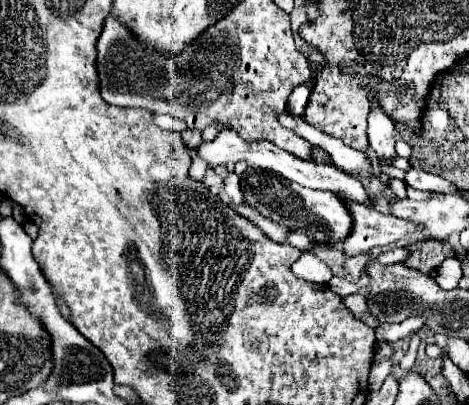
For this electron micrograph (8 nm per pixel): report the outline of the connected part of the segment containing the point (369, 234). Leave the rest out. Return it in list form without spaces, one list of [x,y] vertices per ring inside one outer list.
[[[337,194],[339,198],[341,198],[341,202],[347,206],[347,210],[351,212],[351,218],[353,218],[353,224],[351,224],[351,230],[349,230],[349,236],[345,238],[345,240],[341,240],[341,246],[343,246],[343,250],[345,250],[345,254],[347,256],[357,256],[357,254],[365,254],[369,248],[375,248],[375,246],[387,246],[387,244],[393,244],[393,242],[397,242],[399,238],[401,238],[401,234],[407,234],[407,232],[413,232],[415,230],[415,226],[411,224],[411,222],[405,222],[405,220],[399,220],[399,218],[393,218],[391,214],[381,214],[381,212],[377,212],[375,208],[369,208],[367,204],[359,204],[359,202],[353,202],[353,200],[347,200],[347,196],[341,196],[341,194]]]

